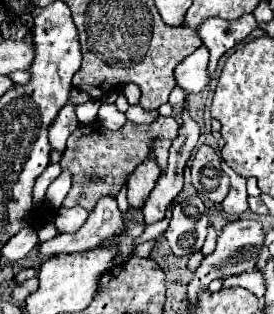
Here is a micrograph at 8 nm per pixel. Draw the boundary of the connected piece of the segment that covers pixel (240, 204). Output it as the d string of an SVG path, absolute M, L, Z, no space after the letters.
M220 160L220 168L230 178L230 192L222 200L222 208L224 208L226 214L238 216L244 210L248 210L248 202L246 202L246 198L248 198L248 194L246 194L246 178L242 178L240 174L236 174L224 160Z

